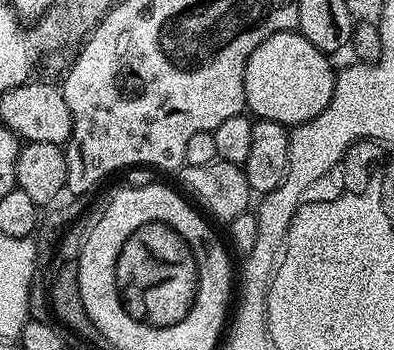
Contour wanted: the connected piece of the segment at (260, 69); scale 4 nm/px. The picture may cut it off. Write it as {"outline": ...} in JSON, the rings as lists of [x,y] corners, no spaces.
{"outline":[[[300,31],[280,32],[271,34],[247,58],[247,70],[245,71],[245,107],[258,120],[270,120],[286,126],[296,126],[311,122],[323,110],[327,110],[327,102],[331,102],[335,68],[329,65],[330,57],[315,47]]]}

